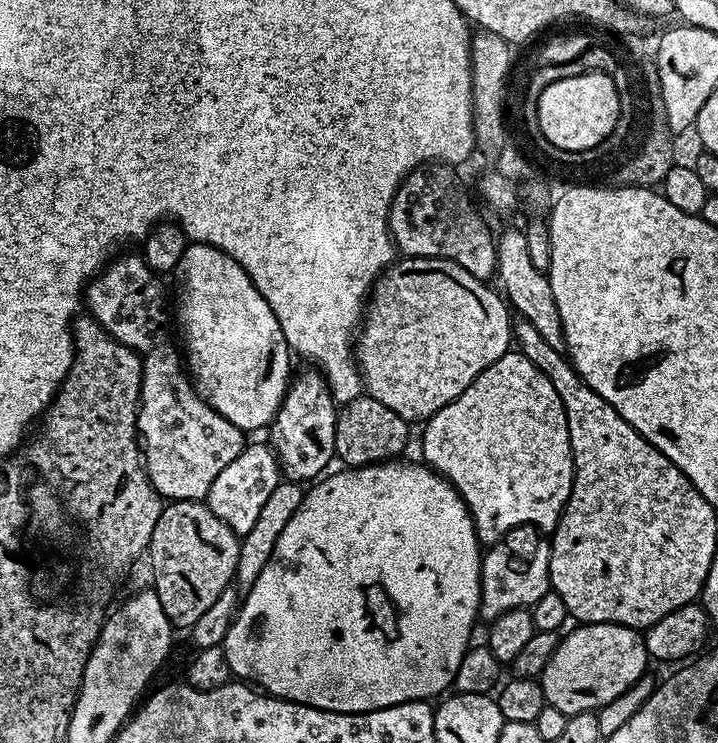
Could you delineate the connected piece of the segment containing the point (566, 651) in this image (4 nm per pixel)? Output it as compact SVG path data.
M585 624L576 626L569 636L561 639L558 650L550 658L546 670L540 675L539 682L544 687L544 699L549 705L557 707L567 717L579 712L590 712L614 702L622 690L634 686L638 678L645 675L644 668L650 664L648 651L644 648L644 637L637 629L628 628L625 624Z

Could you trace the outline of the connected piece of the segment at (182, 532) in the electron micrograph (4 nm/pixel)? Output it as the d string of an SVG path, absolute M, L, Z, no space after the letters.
M198 500L165 503L148 543L147 559L152 559L151 587L162 602L166 618L177 629L191 629L198 618L233 583L238 566L240 537Z

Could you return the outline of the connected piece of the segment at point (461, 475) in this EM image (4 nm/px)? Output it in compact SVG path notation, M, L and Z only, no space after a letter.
M518 350L505 352L498 362L486 366L454 402L435 412L423 428L423 463L449 480L463 498L481 545L497 544L511 528L523 524L541 530L555 528L572 493L572 447L562 398L558 398L558 390L550 386L550 378L530 358Z

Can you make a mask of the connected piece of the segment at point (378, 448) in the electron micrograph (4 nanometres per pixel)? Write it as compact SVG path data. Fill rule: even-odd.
M361 394L350 402L339 405L334 430L335 459L349 468L364 468L367 464L383 464L396 456L408 444L409 421L403 420L394 410L382 406L374 397Z

